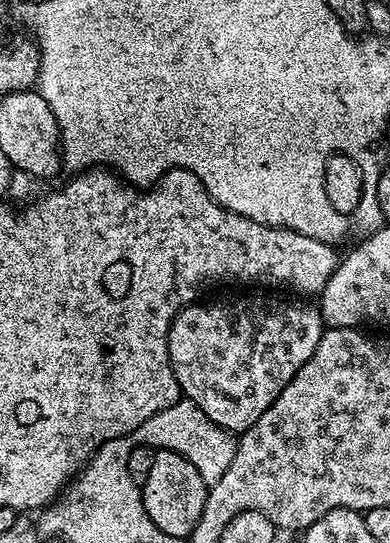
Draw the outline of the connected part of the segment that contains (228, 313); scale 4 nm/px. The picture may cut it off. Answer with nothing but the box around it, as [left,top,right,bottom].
[168,297,326,435]

